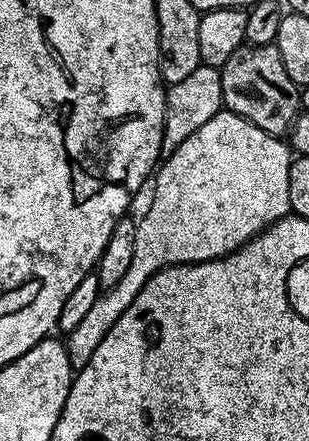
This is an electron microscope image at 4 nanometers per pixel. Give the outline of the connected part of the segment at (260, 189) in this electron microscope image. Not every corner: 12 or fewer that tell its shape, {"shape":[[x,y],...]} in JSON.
{"shape":[[229,111],[157,166],[136,251],[65,334],[76,371],[169,265],[291,212],[292,150]]}

